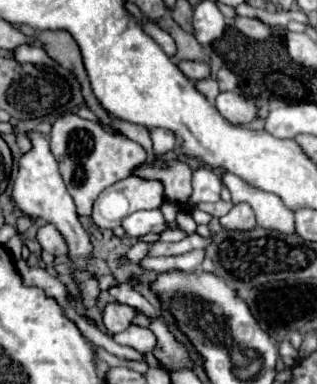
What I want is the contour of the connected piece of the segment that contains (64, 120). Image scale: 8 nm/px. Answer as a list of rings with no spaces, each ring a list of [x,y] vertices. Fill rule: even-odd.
[[[73,113],[63,115],[53,123],[51,153],[59,163],[61,177],[69,189],[69,195],[75,201],[79,215],[91,215],[91,205],[97,199],[97,195],[105,187],[129,177],[131,171],[137,165],[143,165],[147,157],[145,149],[139,143],[125,137],[121,131],[109,133],[101,125],[85,121]],[[77,165],[79,165],[79,175],[77,175]]]

